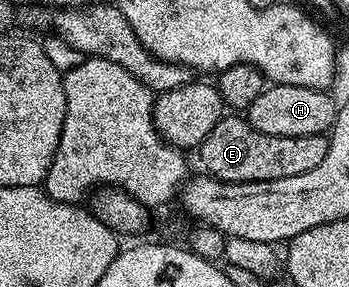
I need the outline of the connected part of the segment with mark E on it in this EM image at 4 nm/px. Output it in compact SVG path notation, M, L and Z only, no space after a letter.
M223 116L203 140L200 153L206 165L205 173L211 178L218 178L222 182L259 182L284 180L284 176L300 176L300 172L309 172L322 163L329 143L326 134L295 138L268 136L268 132L256 132L245 117Z

